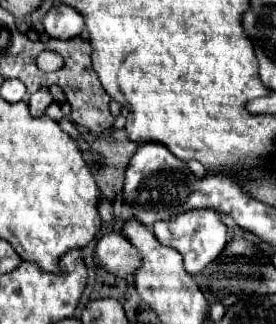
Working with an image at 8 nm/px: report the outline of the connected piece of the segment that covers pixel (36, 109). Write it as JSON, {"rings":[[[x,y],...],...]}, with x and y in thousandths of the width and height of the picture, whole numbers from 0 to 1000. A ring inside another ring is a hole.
{"rings":[[[149,272],[134,278],[127,290],[105,296],[105,340],[112,340],[112,358],[156,358],[163,352],[163,333],[192,315],[185,302],[185,284],[170,272]]]}

